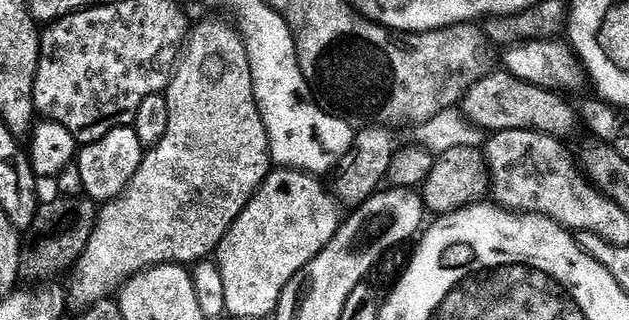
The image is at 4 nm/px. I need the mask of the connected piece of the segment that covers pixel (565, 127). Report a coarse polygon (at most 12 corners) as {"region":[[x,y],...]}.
{"region":[[507,72],[468,90],[462,113],[485,132],[569,140],[575,108]]}

